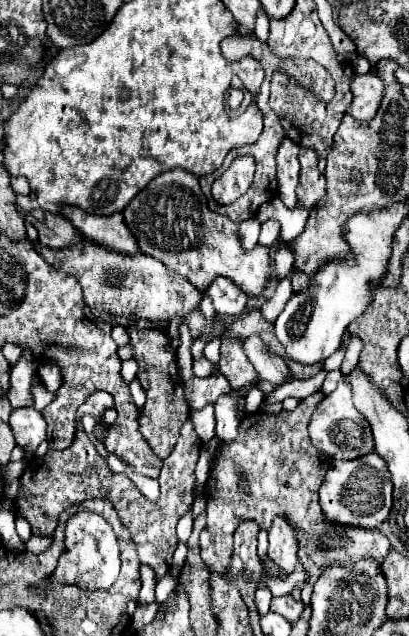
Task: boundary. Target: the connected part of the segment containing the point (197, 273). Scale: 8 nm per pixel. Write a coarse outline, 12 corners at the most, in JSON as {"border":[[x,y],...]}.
{"border":[[172,169],[122,211],[144,255],[206,291],[260,297],[270,247]]}

